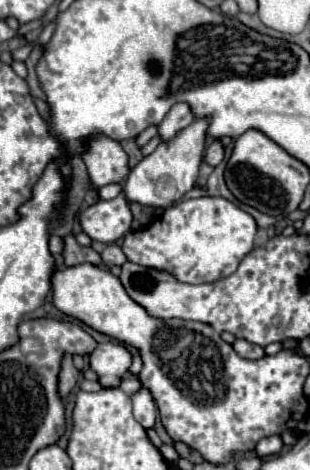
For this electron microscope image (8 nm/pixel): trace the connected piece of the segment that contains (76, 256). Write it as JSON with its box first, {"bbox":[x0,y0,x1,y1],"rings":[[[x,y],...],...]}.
{"bbox":[64,236,102,266],"rings":[[[66,236],[64,244],[66,244],[66,250],[64,250],[64,264],[66,266],[78,266],[78,264],[84,264],[84,262],[90,262],[94,266],[102,264],[100,254],[94,252],[92,248],[80,246],[74,236]]]}

